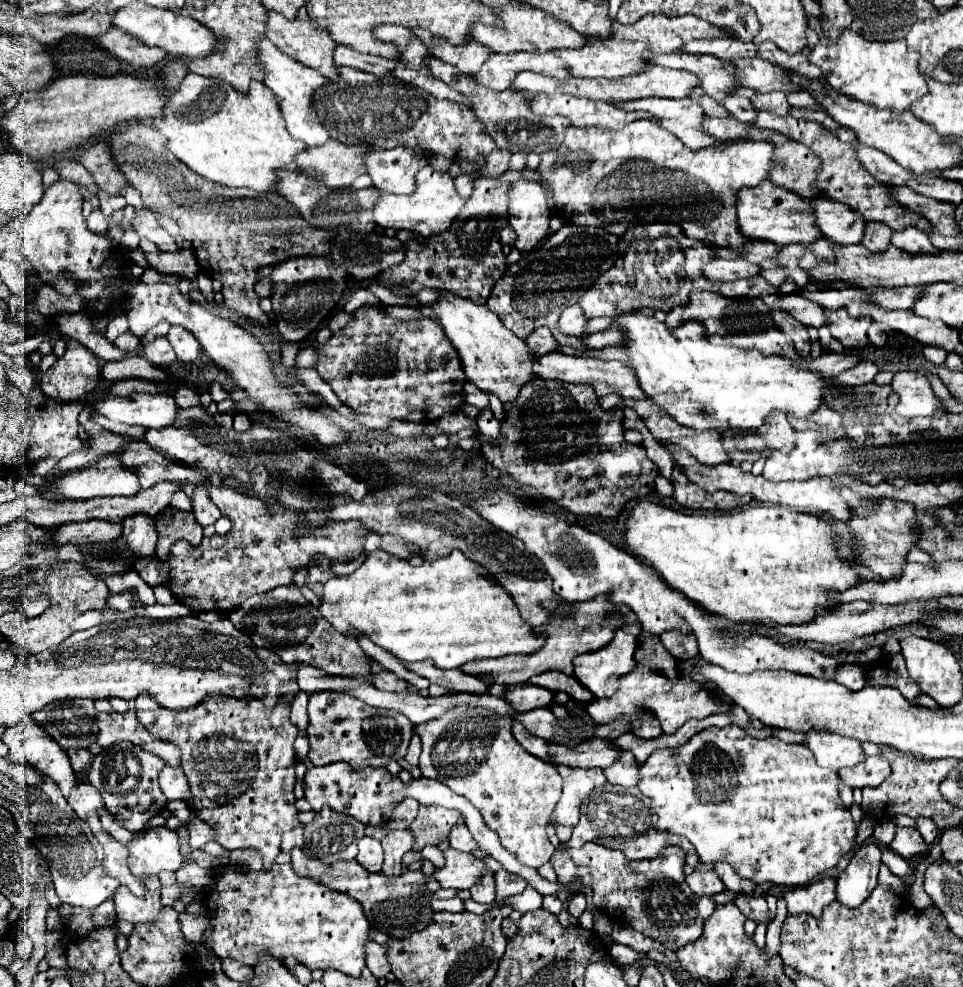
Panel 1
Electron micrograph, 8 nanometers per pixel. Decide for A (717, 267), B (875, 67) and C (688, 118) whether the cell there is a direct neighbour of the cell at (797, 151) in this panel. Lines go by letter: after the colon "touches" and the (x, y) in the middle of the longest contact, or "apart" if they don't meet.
A: apart
B: apart
C: apart

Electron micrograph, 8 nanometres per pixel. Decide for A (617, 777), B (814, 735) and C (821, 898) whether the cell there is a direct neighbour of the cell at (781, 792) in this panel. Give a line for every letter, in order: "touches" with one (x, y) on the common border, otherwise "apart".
A: touches (638, 776)
B: touches (816, 760)
C: touches (807, 883)

